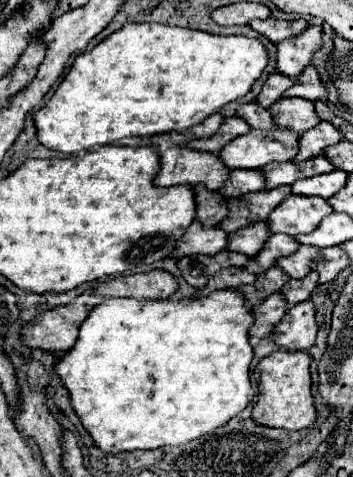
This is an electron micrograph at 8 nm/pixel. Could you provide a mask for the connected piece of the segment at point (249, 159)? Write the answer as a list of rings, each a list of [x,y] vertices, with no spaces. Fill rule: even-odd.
[[[250,130],[224,146],[220,158],[228,168],[262,168],[270,162],[292,160],[300,150],[300,136],[292,130]]]

